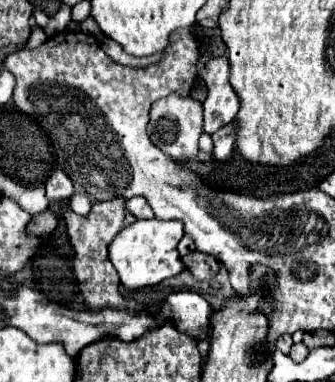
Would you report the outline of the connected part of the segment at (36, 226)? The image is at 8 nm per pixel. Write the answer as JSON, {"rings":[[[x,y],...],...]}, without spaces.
{"rings":[[[44,210],[40,214],[36,214],[30,224],[28,224],[28,234],[34,234],[34,236],[44,236],[44,234],[50,234],[54,228],[56,228],[56,216],[50,212],[50,210]]]}

